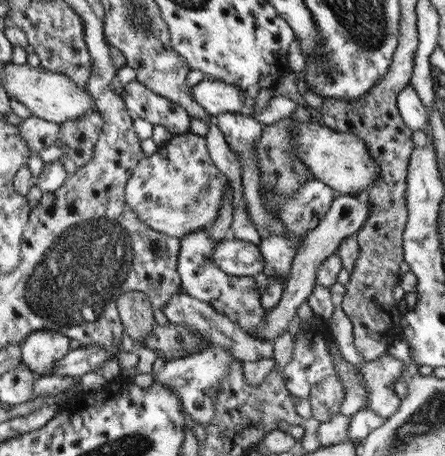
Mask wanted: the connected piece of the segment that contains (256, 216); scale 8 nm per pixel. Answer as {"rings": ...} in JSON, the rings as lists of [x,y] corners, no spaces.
{"rings":[[[226,112],[218,114],[214,117],[220,131],[224,134],[225,140],[229,144],[231,151],[239,157],[243,172],[241,174],[243,183],[243,194],[247,205],[248,215],[250,215],[253,224],[259,235],[275,234],[284,237],[285,226],[281,220],[276,220],[274,216],[269,213],[262,206],[260,198],[259,186],[261,183],[261,169],[259,168],[259,161],[257,160],[257,145],[261,138],[263,124],[255,120],[251,115],[243,114],[243,112]]]}

